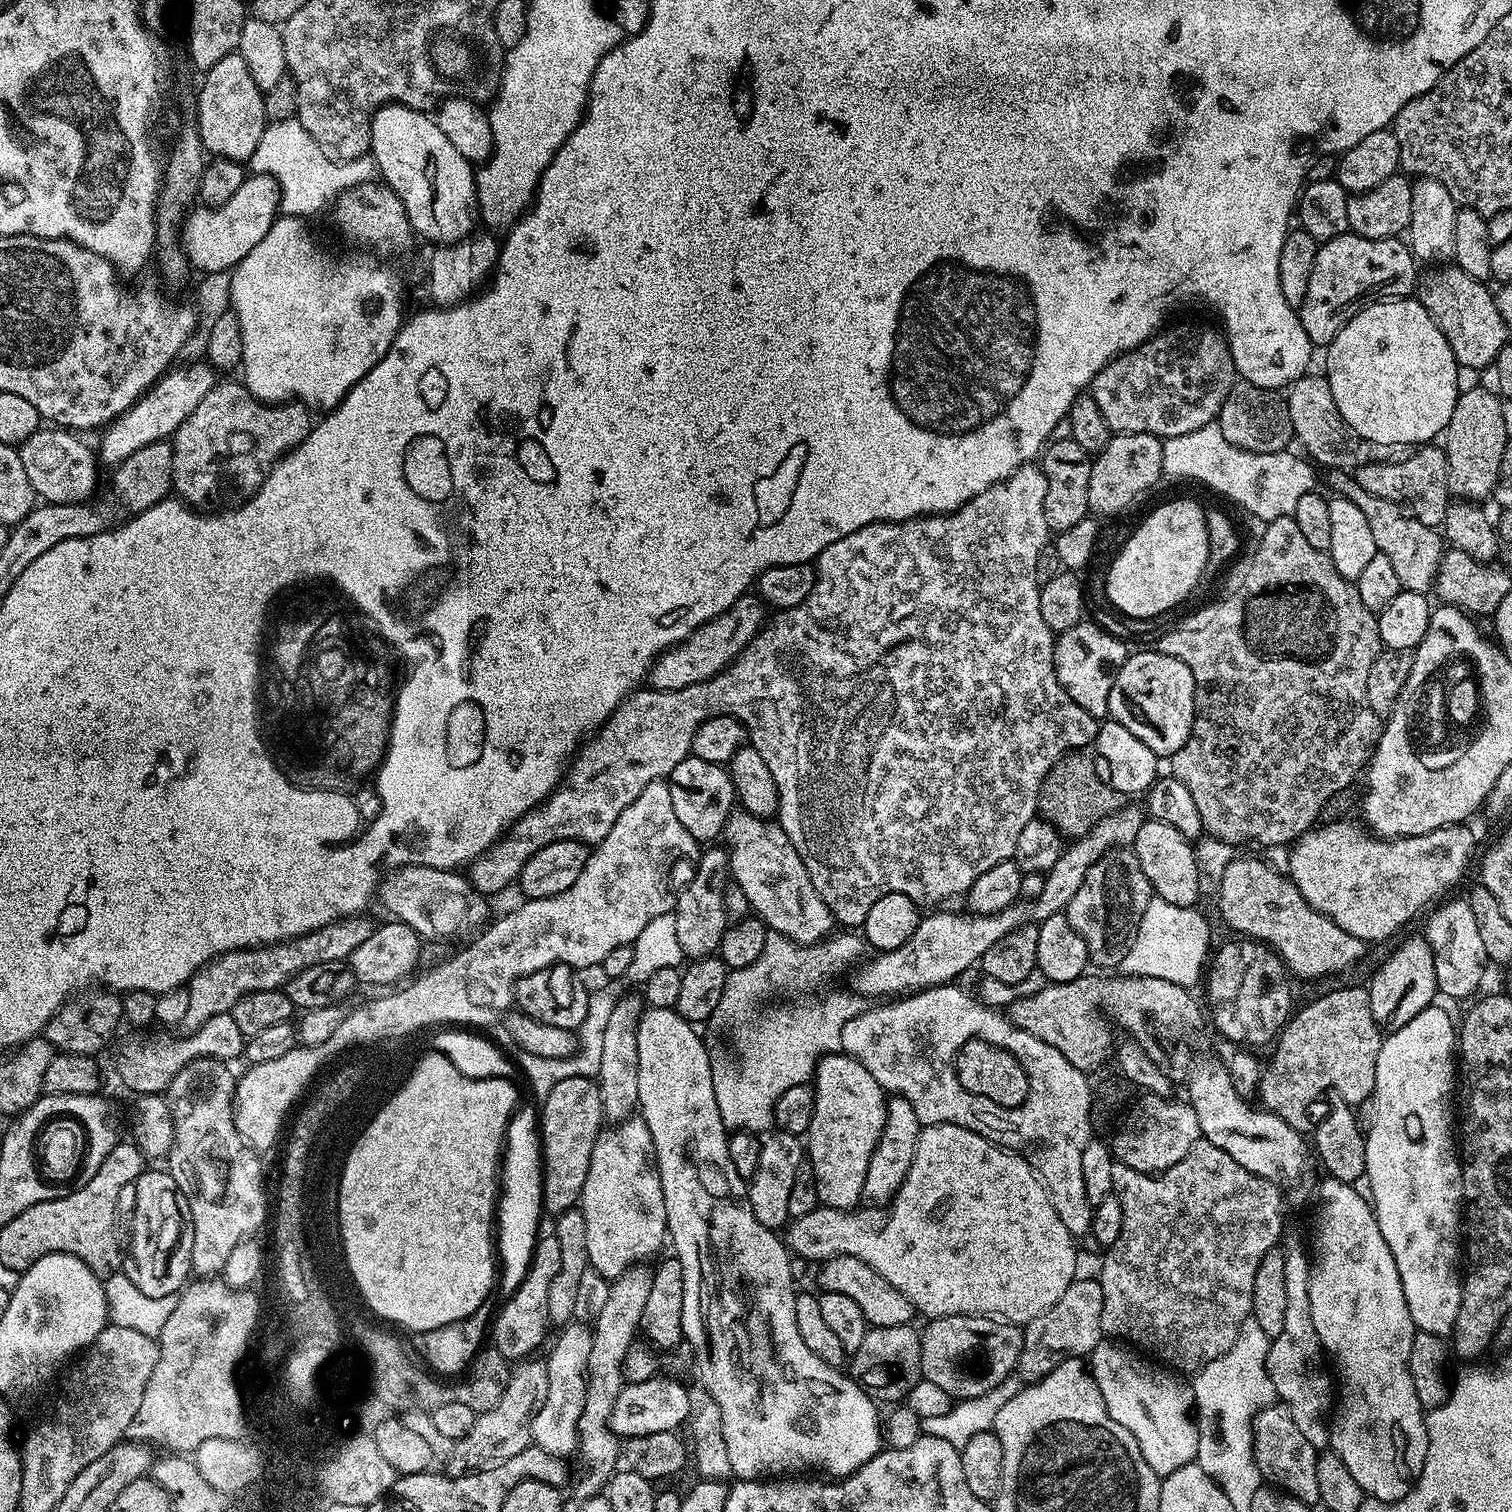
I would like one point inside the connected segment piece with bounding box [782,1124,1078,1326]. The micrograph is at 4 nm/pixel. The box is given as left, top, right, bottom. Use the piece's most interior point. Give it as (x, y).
(971, 1232)

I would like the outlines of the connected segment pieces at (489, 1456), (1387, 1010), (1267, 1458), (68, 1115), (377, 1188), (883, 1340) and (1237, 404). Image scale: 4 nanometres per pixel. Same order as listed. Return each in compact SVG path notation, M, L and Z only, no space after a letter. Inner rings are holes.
M532 1380L513 1382L500 1408L495 1413L477 1416L470 1434L451 1445L451 1471L456 1474L481 1472L483 1468L506 1462L506 1458L514 1458L514 1454L522 1454L522 1450L532 1444L532 1419L539 1400L539 1387Z
M1423 935L1404 940L1384 961L1367 985L1370 1010L1376 1023L1384 1030L1395 1030L1406 1026L1410 1018L1422 1014L1422 1010L1433 1007L1432 1000L1438 996L1435 978L1434 954Z
M1277 1402L1260 1410L1252 1421L1252 1449L1260 1475L1269 1485L1279 1488L1281 1492L1288 1492L1303 1504L1320 1504L1316 1469L1318 1450L1310 1446L1310 1442L1306 1442L1306 1437L1303 1436L1302 1430L1298 1430L1286 1405Z
M48 1112L36 1124L28 1152L32 1152L32 1176L36 1176L32 1192L61 1192L65 1196L90 1182L88 1156L92 1156L92 1132L88 1132L84 1116L76 1116L76 1112Z
M428 1050L428 1053L412 1068L412 1073L381 1103L375 1115L360 1128L358 1135L347 1149L343 1167L340 1169L337 1214L339 1216L340 1241L343 1244L344 1261L351 1283L356 1283L360 1296L372 1305L384 1320L401 1324L412 1332L423 1334L464 1320L470 1314L485 1307L488 1291L493 1291L498 1276L498 1260L494 1255L494 1217L498 1207L498 1173L502 1168L502 1145L508 1131L508 1120L518 1107L516 1088L511 1079L490 1077L475 1080L459 1073L442 1053Z
M912 1324L902 1326L869 1327L862 1346L851 1353L852 1369L850 1375L873 1400L903 1401L920 1381L920 1332Z
M1237 382L1226 394L1218 423L1227 442L1250 452L1282 452L1293 443L1292 423L1283 395L1270 388L1259 388L1247 382Z

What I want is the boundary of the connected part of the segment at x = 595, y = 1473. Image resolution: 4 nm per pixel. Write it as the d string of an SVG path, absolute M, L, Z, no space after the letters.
M644 1266L627 1268L620 1277L608 1285L610 1298L606 1306L594 1318L592 1345L588 1359L586 1402L582 1406L582 1418L578 1418L578 1457L580 1456L580 1477L576 1480L576 1492L580 1498L598 1496L605 1491L608 1479L617 1471L622 1456L622 1440L612 1431L610 1414L614 1402L618 1402L620 1389L626 1381L623 1376L623 1358L632 1343L638 1340L642 1310L650 1294L652 1272Z

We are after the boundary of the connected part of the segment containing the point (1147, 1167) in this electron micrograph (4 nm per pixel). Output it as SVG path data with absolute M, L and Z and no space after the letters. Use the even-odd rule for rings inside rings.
M1144 1094L1127 1109L1124 1125L1111 1133L1110 1147L1115 1163L1130 1166L1139 1172L1164 1172L1170 1166L1182 1162L1186 1154L1202 1139L1198 1126L1198 1114L1183 1099Z

